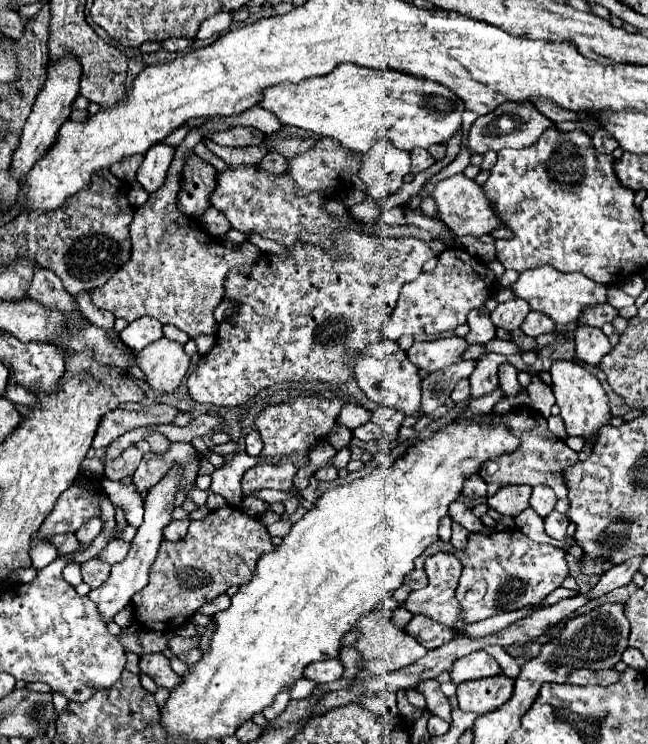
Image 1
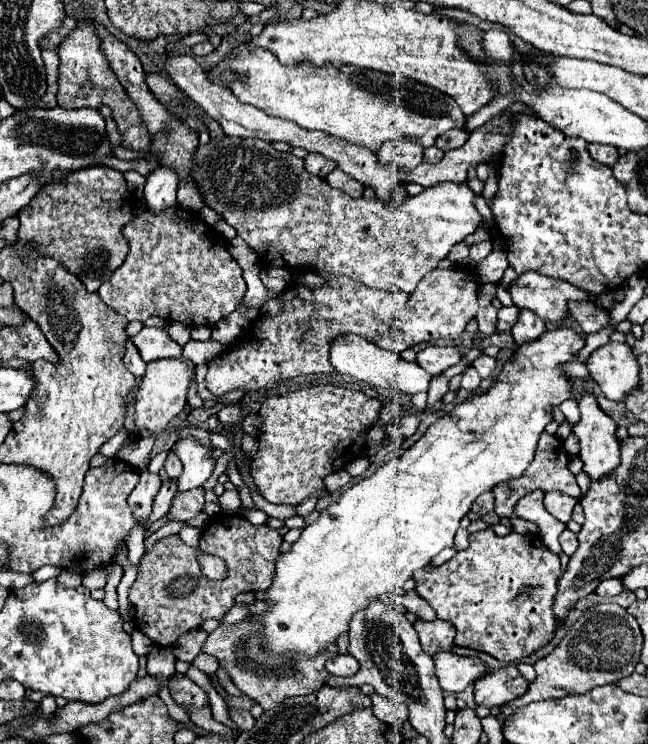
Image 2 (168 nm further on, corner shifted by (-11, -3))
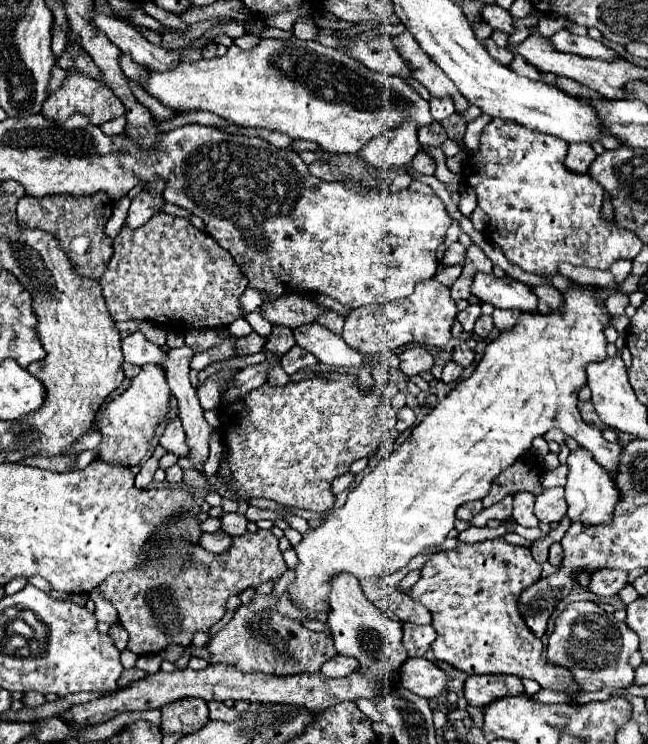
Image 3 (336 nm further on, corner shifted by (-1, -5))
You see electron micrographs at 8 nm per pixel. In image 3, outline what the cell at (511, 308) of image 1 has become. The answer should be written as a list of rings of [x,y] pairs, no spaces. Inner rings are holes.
[[[481,315],[481,317],[477,319],[477,325],[473,327],[473,335],[477,335],[477,337],[487,337],[487,335],[491,333],[491,329],[493,329],[493,319],[491,319],[489,315]]]

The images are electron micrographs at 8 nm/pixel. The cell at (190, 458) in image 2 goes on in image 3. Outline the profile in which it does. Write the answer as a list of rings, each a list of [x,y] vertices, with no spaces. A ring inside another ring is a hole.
[[[177,417],[167,423],[163,435],[159,437],[159,443],[161,443],[167,451],[171,451],[171,453],[175,453],[175,455],[179,455],[179,457],[187,457],[187,453],[189,453],[189,447],[187,447],[187,443],[185,443],[185,431],[183,431],[181,421],[179,421]]]

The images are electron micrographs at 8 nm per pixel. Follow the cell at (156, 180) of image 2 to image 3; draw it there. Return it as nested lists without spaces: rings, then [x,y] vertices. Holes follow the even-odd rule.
[[[141,191],[133,201],[131,201],[131,207],[129,207],[129,215],[125,219],[125,227],[129,229],[139,229],[143,227],[157,211],[159,207],[163,205],[163,197],[155,197],[153,193],[147,193],[147,191]]]

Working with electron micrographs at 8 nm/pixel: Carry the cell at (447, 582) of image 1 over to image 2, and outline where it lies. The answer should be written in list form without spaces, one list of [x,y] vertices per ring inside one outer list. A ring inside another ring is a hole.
[[[415,591],[405,593],[405,597],[403,597],[403,605],[407,607],[407,611],[415,613],[419,619],[425,619],[425,621],[433,621],[433,619],[437,619],[437,617],[435,617],[435,611],[431,609],[431,605],[429,605],[423,597],[419,597],[419,593],[415,593]]]

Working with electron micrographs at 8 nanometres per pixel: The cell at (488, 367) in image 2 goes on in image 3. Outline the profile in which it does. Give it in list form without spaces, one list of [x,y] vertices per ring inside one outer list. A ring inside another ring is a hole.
[[[459,343],[459,345],[453,347],[453,361],[455,361],[457,365],[467,367],[467,365],[473,363],[473,357],[475,357],[475,353],[473,353],[465,343]]]

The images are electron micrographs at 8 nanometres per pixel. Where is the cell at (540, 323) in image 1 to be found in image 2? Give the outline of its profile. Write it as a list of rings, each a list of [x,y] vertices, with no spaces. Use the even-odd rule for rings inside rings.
[[[523,309],[521,317],[519,317],[519,321],[515,323],[515,327],[511,329],[511,333],[513,333],[515,341],[517,341],[519,345],[523,345],[523,343],[529,343],[529,341],[539,339],[539,337],[545,333],[545,329],[547,329],[545,323],[543,323],[539,317],[535,317],[535,313]]]

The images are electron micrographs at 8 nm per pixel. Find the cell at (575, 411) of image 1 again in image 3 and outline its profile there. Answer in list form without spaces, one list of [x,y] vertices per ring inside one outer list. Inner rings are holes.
[[[583,447],[569,455],[567,465],[569,477],[565,485],[565,499],[569,505],[567,517],[571,519],[571,523],[583,523],[585,527],[609,525],[609,521],[613,521],[613,511],[617,505],[617,487],[613,485],[611,477],[603,471],[599,463],[593,461],[593,455],[589,455],[589,451]]]

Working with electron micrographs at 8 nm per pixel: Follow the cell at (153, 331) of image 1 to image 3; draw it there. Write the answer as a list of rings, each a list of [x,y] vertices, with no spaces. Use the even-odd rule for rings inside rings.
[[[139,331],[121,339],[121,351],[125,355],[125,361],[131,365],[161,363],[165,359],[165,351],[159,345],[147,341],[145,335]]]

